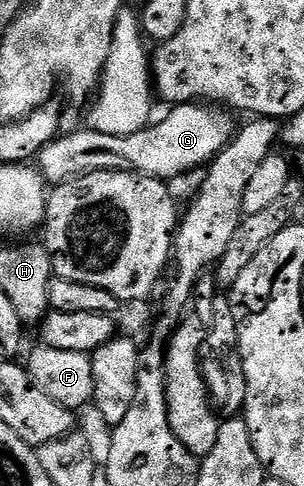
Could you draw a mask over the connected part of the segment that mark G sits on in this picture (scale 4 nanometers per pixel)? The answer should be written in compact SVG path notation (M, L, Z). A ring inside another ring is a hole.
M195 102L173 106L169 110L172 112L157 127L149 125L124 139L91 129L76 131L73 135L61 134L53 143L41 149L38 170L52 185L66 183L77 175L89 175L92 171L138 171L141 175L172 181L175 175L191 167L203 168L233 138L232 115L227 110L224 112L215 109L215 106L197 105Z

